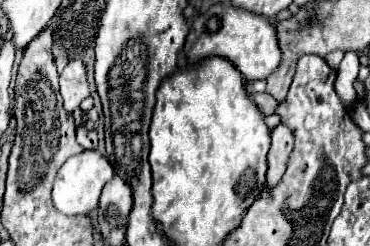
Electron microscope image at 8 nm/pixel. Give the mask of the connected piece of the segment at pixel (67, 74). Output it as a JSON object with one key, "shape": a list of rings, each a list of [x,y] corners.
{"shape":[[[70,61],[60,73],[60,95],[64,99],[64,109],[68,115],[80,107],[82,99],[90,97],[90,87],[86,79],[86,67],[82,61]]]}

